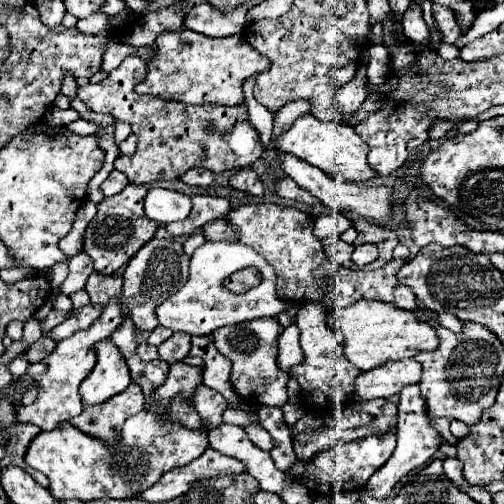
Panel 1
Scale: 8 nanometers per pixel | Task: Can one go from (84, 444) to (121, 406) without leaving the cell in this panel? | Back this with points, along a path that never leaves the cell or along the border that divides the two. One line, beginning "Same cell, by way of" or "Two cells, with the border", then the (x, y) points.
Two cells, with the border (69, 421), (69, 424), (76, 426), (81, 432), (90, 434), (99, 440), (113, 443), (120, 440), (125, 420), (146, 409)

